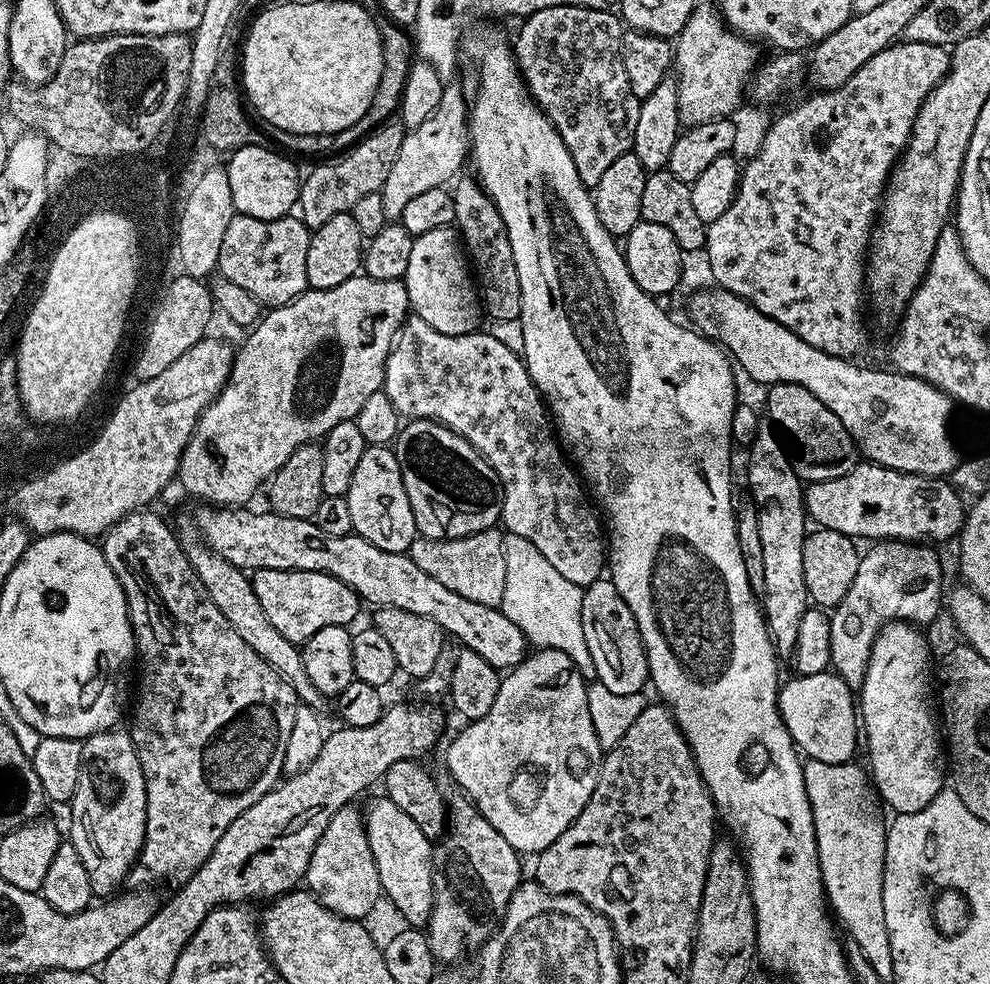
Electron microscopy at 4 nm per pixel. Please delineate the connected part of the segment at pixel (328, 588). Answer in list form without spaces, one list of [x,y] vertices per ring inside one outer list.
[[[258,568],[251,573],[252,589],[266,610],[266,618],[282,638],[294,645],[302,646],[318,630],[326,626],[348,626],[362,609],[362,601],[346,582],[321,572],[303,572],[302,570],[270,570]]]

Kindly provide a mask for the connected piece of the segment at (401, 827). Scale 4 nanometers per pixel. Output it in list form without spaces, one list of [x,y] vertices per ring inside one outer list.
[[[387,798],[376,800],[366,808],[366,819],[364,829],[368,831],[370,842],[370,854],[374,854],[374,866],[378,870],[380,887],[383,895],[405,915],[409,926],[424,926],[432,915],[432,850],[433,841],[422,830],[418,830],[418,822],[408,817],[403,810],[398,810],[394,802]]]

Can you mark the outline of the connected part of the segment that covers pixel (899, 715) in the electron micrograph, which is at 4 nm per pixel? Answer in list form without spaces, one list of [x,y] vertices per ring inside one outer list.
[[[893,622],[876,637],[866,666],[864,683],[858,690],[858,716],[862,721],[862,736],[868,739],[871,755],[870,778],[875,791],[896,814],[914,814],[930,802],[946,786],[946,756],[942,751],[942,728],[932,717],[934,700],[934,664],[928,661],[928,640],[917,625]]]

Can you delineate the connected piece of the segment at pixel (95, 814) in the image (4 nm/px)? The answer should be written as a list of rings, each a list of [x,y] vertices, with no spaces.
[[[120,731],[99,732],[83,741],[78,790],[74,790],[74,798],[70,801],[70,809],[72,808],[70,843],[74,846],[74,850],[78,850],[78,858],[82,858],[86,874],[90,874],[92,895],[96,898],[111,897],[117,891],[115,888],[127,881],[133,864],[140,857],[146,834],[146,786],[142,766],[138,762],[138,754],[132,745],[131,735],[127,731]]]

